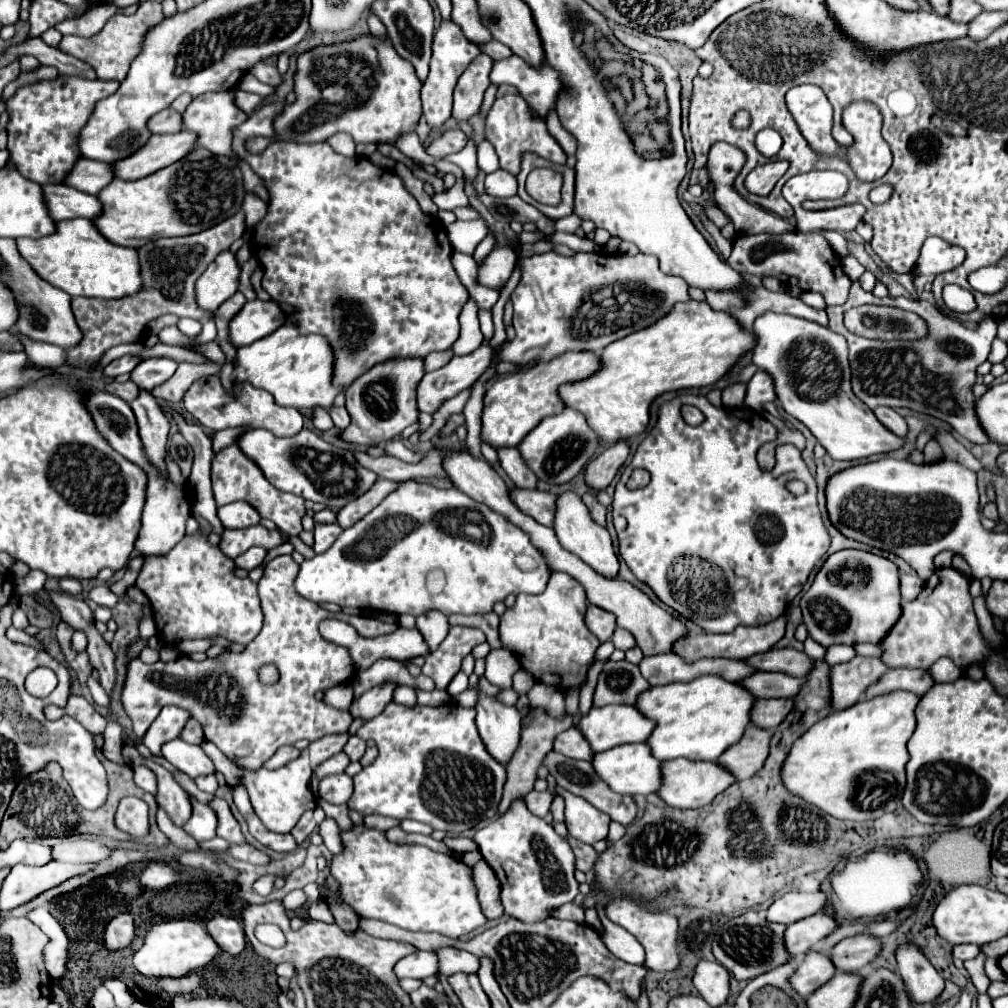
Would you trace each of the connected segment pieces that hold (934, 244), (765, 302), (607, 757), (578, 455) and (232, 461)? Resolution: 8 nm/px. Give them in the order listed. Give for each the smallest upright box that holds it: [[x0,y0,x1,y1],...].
[[912,237,966,277],[706,287,828,329],[592,743,660,795],[518,409,600,485],[212,445,306,534]]

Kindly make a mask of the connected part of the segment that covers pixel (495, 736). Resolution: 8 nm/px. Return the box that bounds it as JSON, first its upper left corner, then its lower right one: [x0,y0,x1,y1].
[476,693,520,765]

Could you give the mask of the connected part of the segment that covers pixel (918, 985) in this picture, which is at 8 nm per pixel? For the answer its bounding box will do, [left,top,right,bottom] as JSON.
[896,943,944,1003]

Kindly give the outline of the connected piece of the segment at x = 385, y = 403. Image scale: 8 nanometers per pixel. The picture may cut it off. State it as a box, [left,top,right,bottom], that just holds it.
[340,359,424,447]

